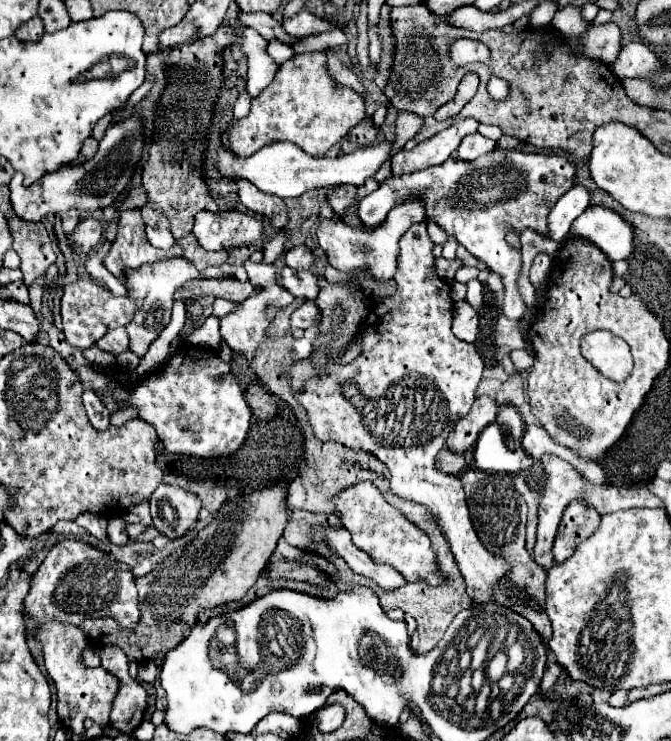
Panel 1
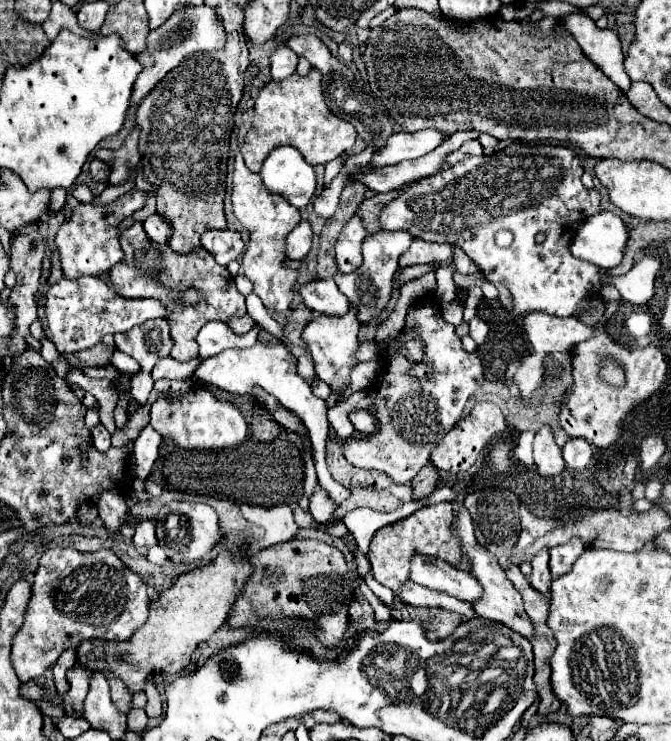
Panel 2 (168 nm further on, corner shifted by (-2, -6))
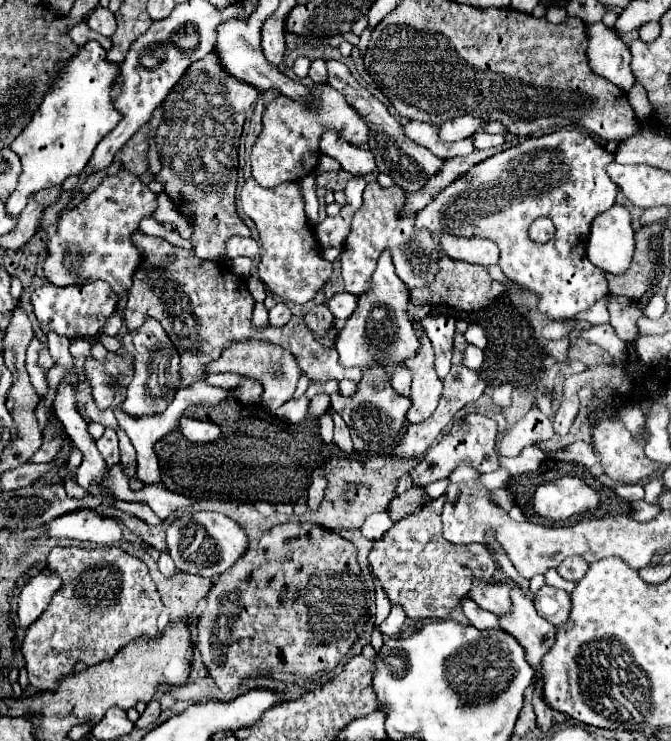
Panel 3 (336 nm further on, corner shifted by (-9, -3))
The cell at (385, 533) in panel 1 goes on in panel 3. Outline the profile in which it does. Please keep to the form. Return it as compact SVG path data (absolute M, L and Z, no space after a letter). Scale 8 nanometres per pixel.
M478 582L468 594L482 610L488 610L496 616L506 616L510 612L510 586L496 582Z

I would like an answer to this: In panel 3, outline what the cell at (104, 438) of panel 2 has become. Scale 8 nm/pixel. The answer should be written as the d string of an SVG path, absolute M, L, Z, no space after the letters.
M106 428L104 436L96 442L96 448L98 452L102 454L102 458L106 460L106 464L118 464L118 456L120 456L120 450L118 450L118 436L114 430Z

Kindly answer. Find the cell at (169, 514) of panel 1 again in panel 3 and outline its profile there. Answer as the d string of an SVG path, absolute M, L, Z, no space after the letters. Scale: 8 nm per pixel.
M192 512L180 516L168 528L168 552L180 572L198 574L198 576L218 576L226 572L238 558L248 550L246 532L228 516L216 512Z

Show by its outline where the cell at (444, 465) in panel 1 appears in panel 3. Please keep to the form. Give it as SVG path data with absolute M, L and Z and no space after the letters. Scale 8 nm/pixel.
M408 488L404 494L400 494L400 496L396 496L392 502L390 502L390 506L388 506L388 514L390 514L390 518L392 518L392 522L398 522L398 520L402 520L404 516L408 516L408 514L414 514L416 510L418 510L418 506L420 506L420 502L426 502L424 500L424 492L422 492L422 488Z

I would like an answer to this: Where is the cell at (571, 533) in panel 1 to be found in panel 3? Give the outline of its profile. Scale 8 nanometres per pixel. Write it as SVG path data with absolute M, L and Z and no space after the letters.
M572 556L572 558L566 558L560 566L558 566L558 574L564 578L564 580L572 580L572 582L578 582L584 572L586 572L588 564L580 558L580 556Z

